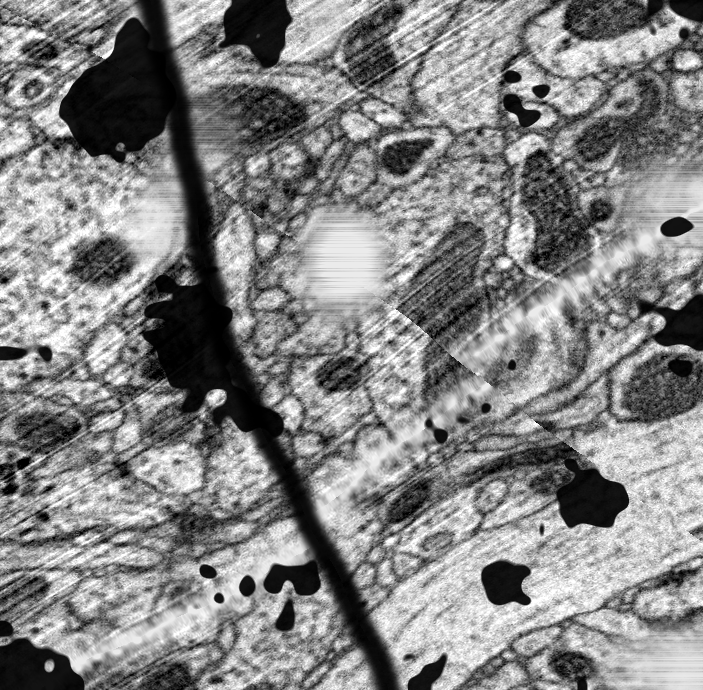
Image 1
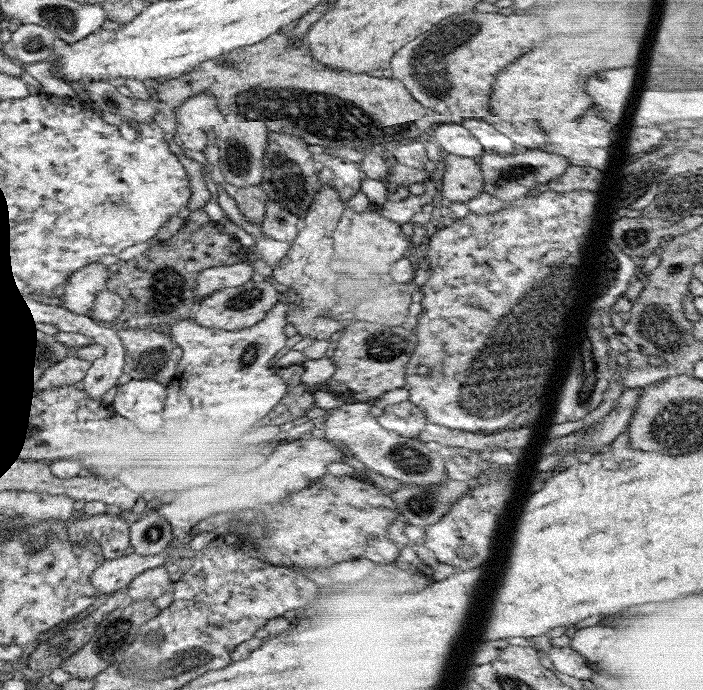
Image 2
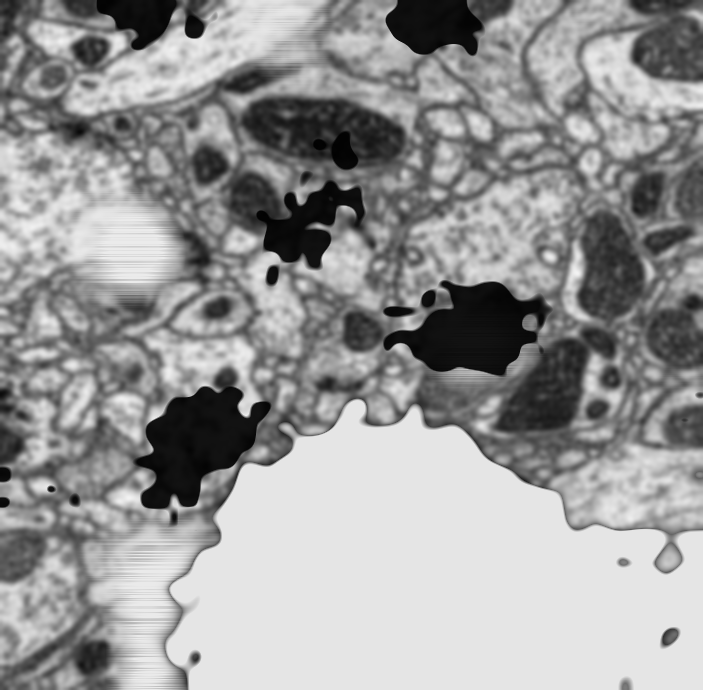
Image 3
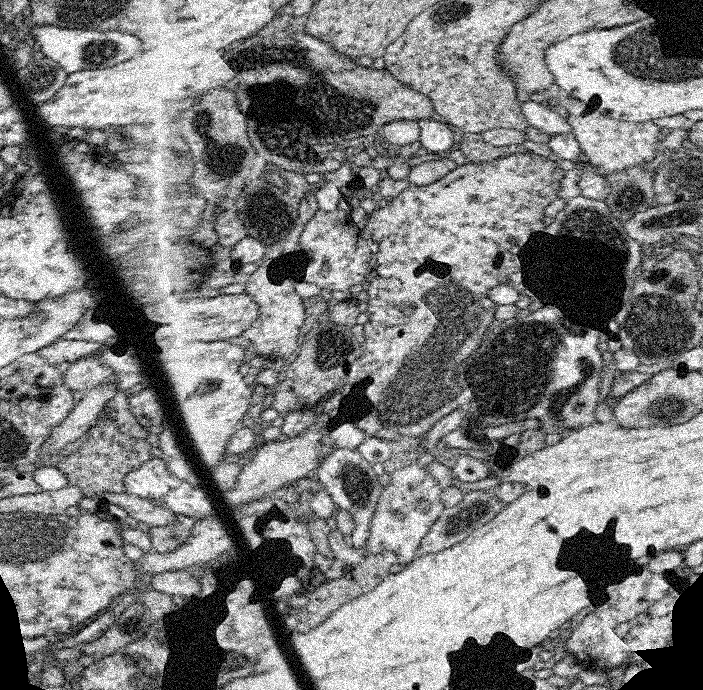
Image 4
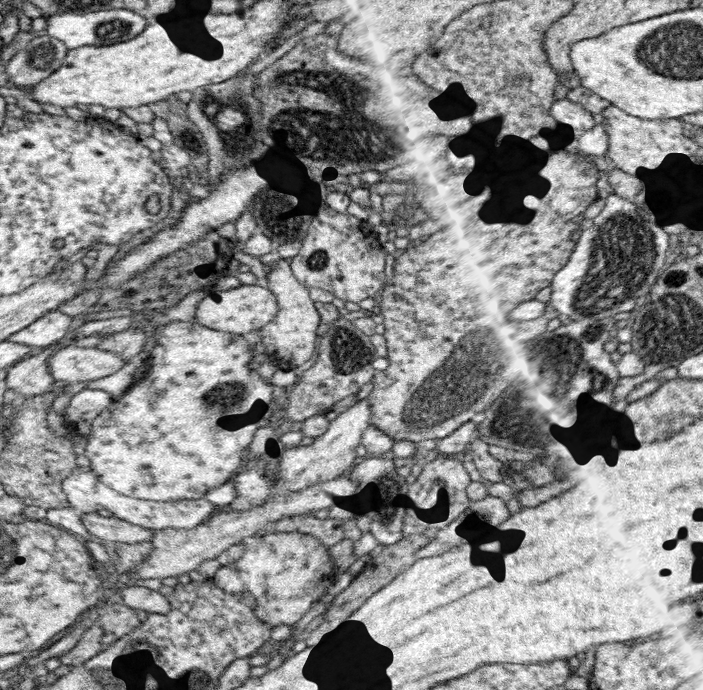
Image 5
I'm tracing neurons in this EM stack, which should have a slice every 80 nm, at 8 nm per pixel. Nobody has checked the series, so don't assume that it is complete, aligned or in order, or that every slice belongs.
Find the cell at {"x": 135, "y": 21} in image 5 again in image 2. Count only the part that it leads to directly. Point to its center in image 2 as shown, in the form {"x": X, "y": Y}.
{"x": 74, "y": 22}

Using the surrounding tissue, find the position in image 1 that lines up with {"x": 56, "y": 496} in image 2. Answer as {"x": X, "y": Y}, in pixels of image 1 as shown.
{"x": 66, "y": 565}

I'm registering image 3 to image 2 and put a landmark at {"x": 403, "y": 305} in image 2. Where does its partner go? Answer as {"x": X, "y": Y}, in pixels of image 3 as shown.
{"x": 378, "y": 295}

